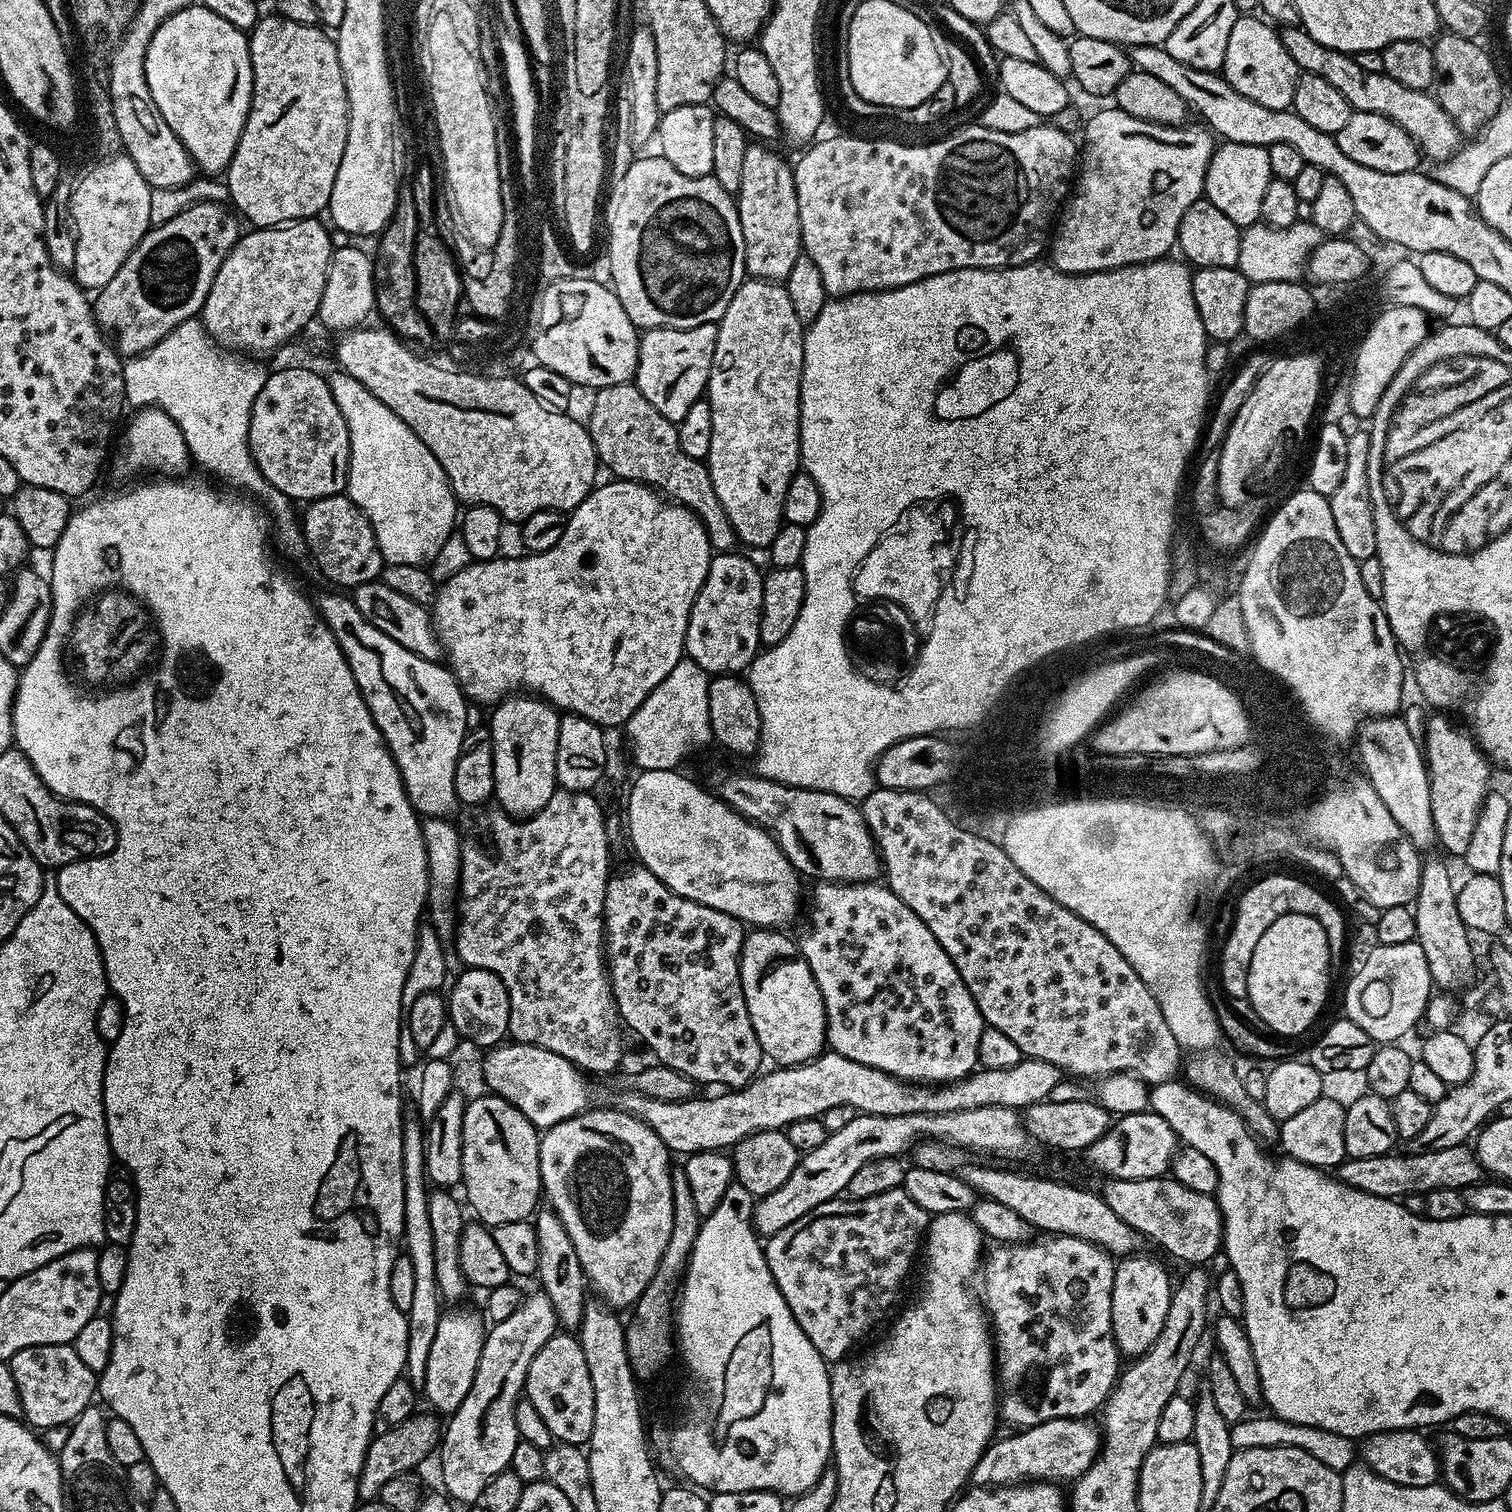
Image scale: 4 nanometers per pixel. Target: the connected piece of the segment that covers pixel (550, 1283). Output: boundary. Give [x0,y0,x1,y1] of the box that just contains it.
[534,1206,590,1329]

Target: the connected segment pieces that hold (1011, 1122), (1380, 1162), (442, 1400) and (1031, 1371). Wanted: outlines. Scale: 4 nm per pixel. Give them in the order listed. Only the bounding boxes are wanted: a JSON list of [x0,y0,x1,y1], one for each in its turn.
[[750,1106,1034,1238],[1334,1144,1485,1200],[422,1306,486,1414],[982,1235,1122,1430]]

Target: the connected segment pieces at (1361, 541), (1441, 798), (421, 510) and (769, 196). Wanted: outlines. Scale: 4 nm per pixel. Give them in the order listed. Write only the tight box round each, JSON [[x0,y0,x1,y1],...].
[[1328,427,1378,562],[1422,715,1493,858],[327,370,458,565],[734,142,802,282]]

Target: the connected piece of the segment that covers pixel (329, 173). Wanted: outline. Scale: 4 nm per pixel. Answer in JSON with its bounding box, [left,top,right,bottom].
[226,14,348,228]

